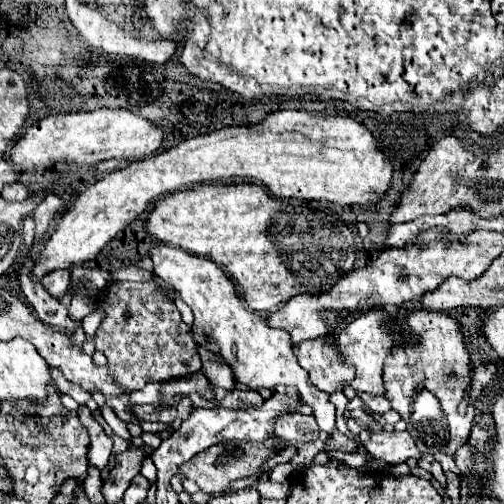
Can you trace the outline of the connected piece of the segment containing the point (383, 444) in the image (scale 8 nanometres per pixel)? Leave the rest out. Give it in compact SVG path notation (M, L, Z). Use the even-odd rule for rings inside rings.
M381 431L381 433L373 433L369 437L369 441L365 443L365 449L377 457L377 459L385 459L389 465L397 465L397 463L405 463L409 457L421 459L421 451L415 445L415 439L409 435L408 431Z

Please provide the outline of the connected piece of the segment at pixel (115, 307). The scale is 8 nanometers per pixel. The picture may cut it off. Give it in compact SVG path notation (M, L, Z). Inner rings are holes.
M113 281L99 293L97 307L105 311L105 319L95 335L97 351L105 353L109 371L117 375L117 383L125 389L135 391L143 389L147 383L163 381L163 403L169 403L177 395L191 395L211 385L207 377L199 373L201 359L189 325L183 323L175 303L163 297L153 283ZM173 379L177 379L177 383L165 383Z

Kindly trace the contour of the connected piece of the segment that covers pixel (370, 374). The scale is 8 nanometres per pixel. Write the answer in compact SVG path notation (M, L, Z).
M371 309L361 313L357 319L353 319L349 323L349 327L345 331L341 331L341 335L337 335L337 349L339 349L339 357L345 365L355 369L355 379L345 383L349 387L353 387L355 391L365 391L373 397L383 395L383 361L385 357L391 353L391 349L395 347L395 337L391 335L391 331L381 331L381 319L385 319L385 315L381 315L381 311Z

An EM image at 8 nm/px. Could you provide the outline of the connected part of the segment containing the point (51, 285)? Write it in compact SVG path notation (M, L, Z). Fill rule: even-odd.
M51 271L45 281L41 281L43 287L49 291L49 295L53 295L55 299L63 299L69 291L69 271Z

